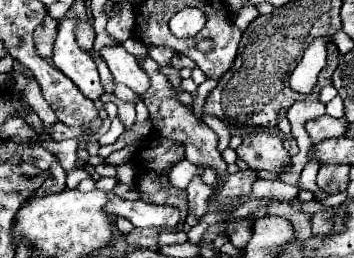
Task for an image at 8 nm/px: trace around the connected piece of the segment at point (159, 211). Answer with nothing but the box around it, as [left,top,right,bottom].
[106,193,180,227]

